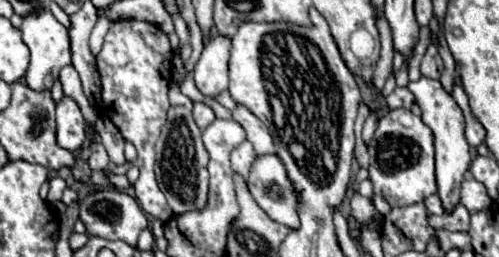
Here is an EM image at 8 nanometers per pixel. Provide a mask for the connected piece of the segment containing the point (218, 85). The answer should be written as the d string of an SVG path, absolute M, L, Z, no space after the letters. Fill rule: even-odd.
M214 35L204 43L204 51L194 69L194 81L200 93L214 97L228 87L228 59L232 39L226 35Z

